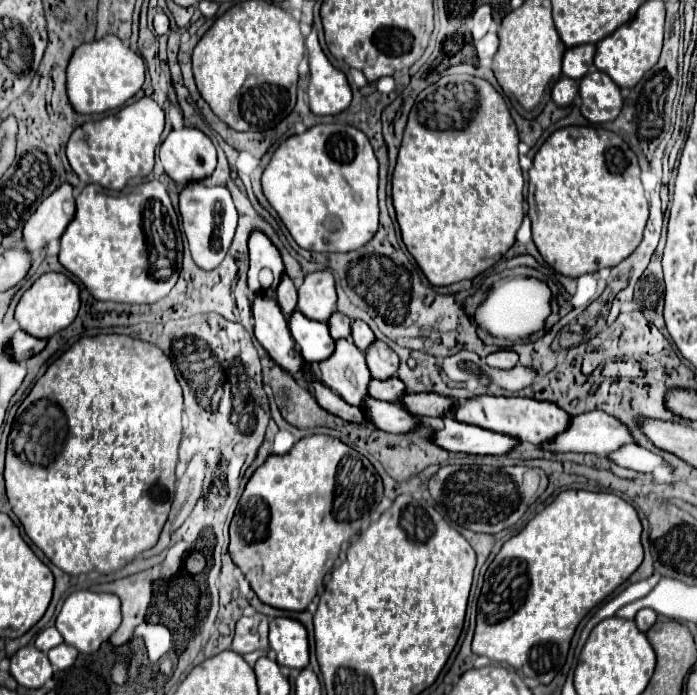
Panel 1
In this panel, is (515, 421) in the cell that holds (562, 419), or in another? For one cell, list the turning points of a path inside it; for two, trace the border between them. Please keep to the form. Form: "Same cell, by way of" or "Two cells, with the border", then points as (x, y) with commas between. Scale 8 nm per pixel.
Same cell, by way of (539, 424)

